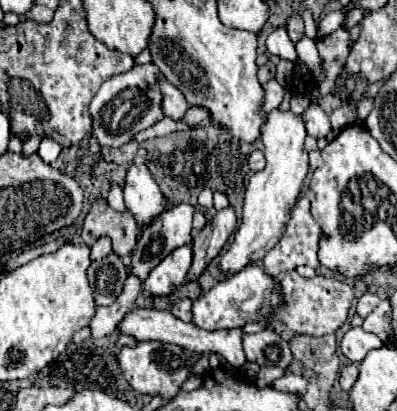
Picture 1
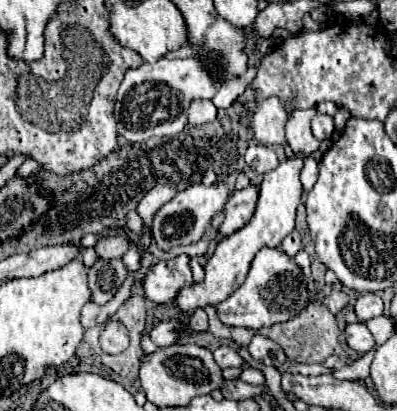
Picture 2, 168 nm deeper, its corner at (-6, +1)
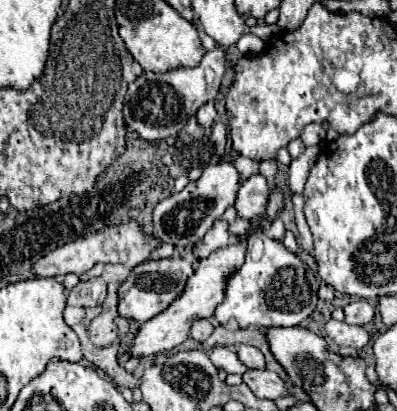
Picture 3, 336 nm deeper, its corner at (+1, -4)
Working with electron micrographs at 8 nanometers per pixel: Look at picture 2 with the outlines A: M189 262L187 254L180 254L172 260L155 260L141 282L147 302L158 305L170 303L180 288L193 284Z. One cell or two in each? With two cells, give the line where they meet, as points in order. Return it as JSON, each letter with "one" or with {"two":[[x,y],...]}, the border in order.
{"A":"one"}

